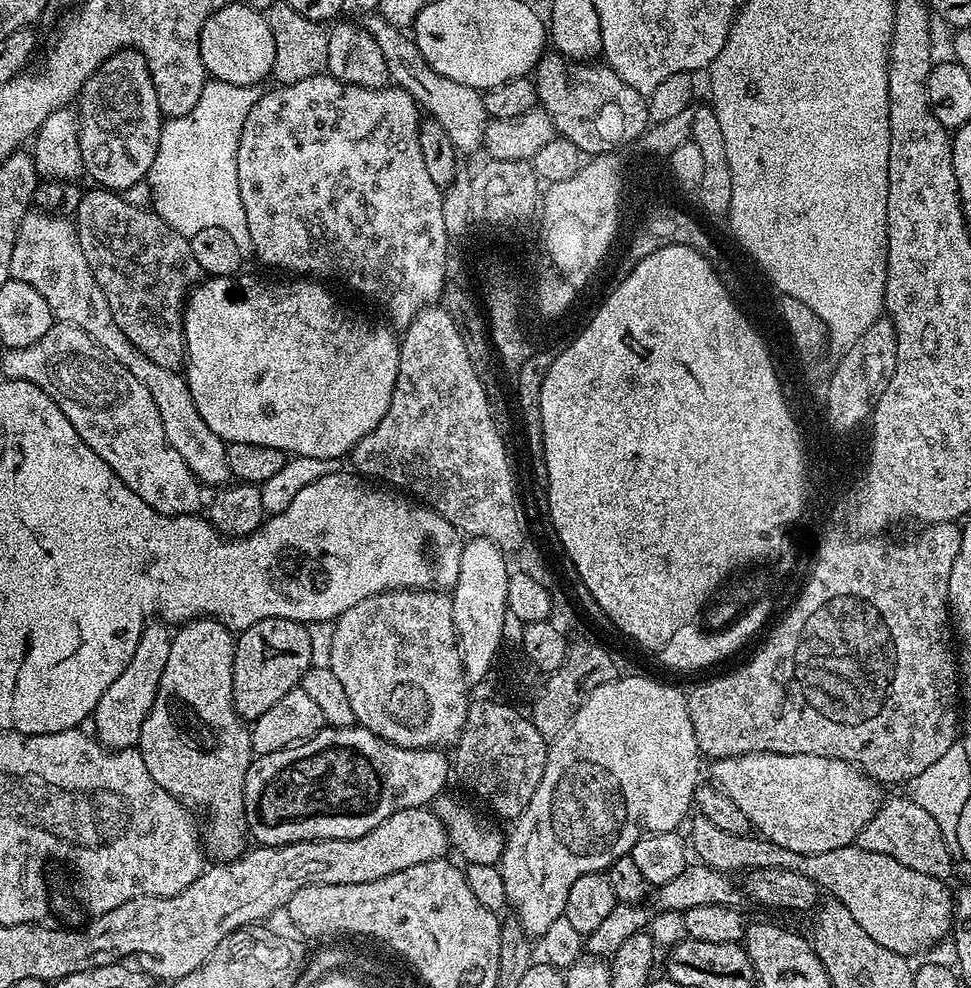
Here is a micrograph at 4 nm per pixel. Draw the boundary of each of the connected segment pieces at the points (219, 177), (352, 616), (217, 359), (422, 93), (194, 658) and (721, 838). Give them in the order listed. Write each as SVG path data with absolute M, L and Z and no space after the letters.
M209 79L198 106L190 114L163 121L158 138L158 154L148 171L147 187L152 187L150 207L178 234L191 237L198 230L218 226L238 242L241 257L253 255L250 226L246 226L246 210L238 190L238 142L246 114L258 102L261 89L256 86L230 86L230 82Z
M436 590L380 592L377 596L362 598L362 602L358 602L358 606L350 606L350 610L346 610L341 616L336 617L335 623L334 642L330 649L328 667L337 676L338 682L342 682L342 687L344 687L346 694L350 697L350 706L354 709L354 714L356 715L356 724L361 728L370 730L375 736L380 736L386 742L390 742L394 746L402 746L403 748L443 749L445 747L444 744L448 744L448 746L455 745L466 722L466 714L470 703L470 697L468 697L470 688L464 678L460 651L456 645L456 631L452 621L451 595L441 594Z
M213 276L197 283L191 289L184 306L184 351L186 353L186 379L190 398L198 406L206 426L214 430L225 443L249 442L258 446L273 446L286 454L302 457L338 460L351 453L352 448L382 420L394 394L394 382L398 378L400 340L387 323L371 324L344 312L344 308L327 292L323 283L312 278L280 278L284 280L259 280L256 276Z
M378 12L367 13L363 19L362 26L378 43L382 56L386 59L391 83L395 87L405 88L416 99L417 105L431 119L436 120L442 130L446 130L457 153L479 153L484 142L484 129L488 127L490 119L486 114L483 95L475 88L462 86L462 82L454 82L435 72L426 62L426 58L422 58L415 39L405 29L396 28L392 23L386 22Z
M211 618L189 620L175 629L170 658L166 658L166 670L162 670L162 682L158 682L158 694L146 722L142 722L139 749L150 778L162 786L175 800L195 806L201 804L208 811L208 828L203 829L202 843L207 859L227 862L243 856L249 847L248 818L244 815L244 787L246 770L250 770L254 753L252 729L234 710L232 675L236 642L232 629Z
M699 814L693 815L691 820L687 825L686 840L691 855L699 863L729 874L744 874L753 868L800 872L813 880L817 889L824 891L825 888L829 897L840 900L857 920L858 926L862 926L862 930L866 930L878 946L886 946L886 950L894 950L894 954L915 957L915 952L926 951L931 944L938 943L943 936L945 939L952 931L953 889L948 889L944 880L910 870L910 866L902 866L902 862L893 856L859 846L807 856L752 834L726 834L719 826L714 826L714 822Z

